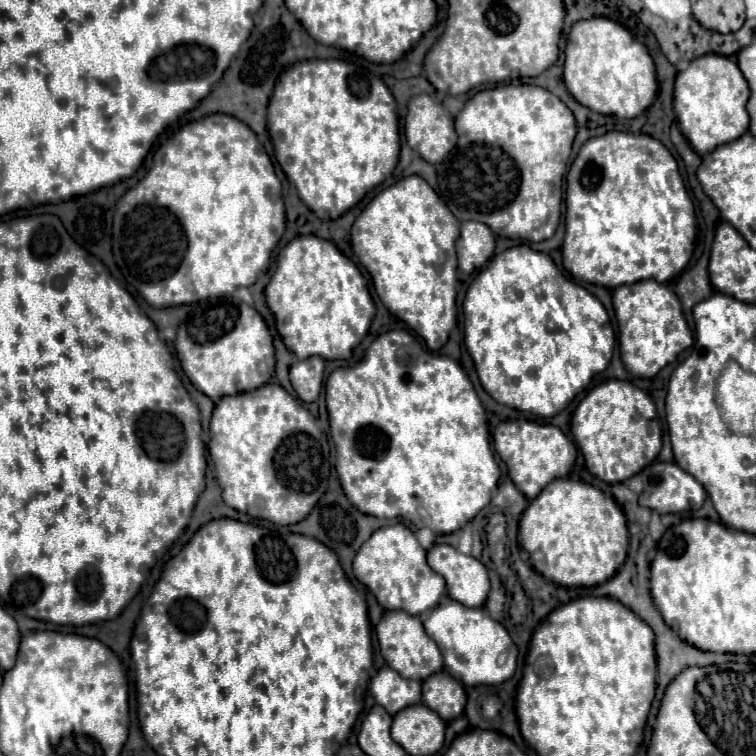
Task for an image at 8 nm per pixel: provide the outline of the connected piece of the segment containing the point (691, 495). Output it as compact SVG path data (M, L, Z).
M654 460L650 466L646 466L642 472L638 472L636 476L632 476L624 484L638 494L640 506L652 508L652 510L656 510L660 514L696 510L696 508L702 506L702 502L706 498L704 486L698 480L694 480L694 476L690 476L688 472L684 472L676 462Z

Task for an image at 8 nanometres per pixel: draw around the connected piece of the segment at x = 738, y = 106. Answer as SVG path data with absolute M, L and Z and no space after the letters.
M704 54L692 60L686 70L678 72L676 86L674 86L674 112L678 116L682 136L692 144L692 148L698 154L708 154L712 152L712 148L726 144L728 140L736 140L736 136L742 136L748 130L748 120L750 120L746 112L748 96L750 96L748 82L732 58L720 54Z

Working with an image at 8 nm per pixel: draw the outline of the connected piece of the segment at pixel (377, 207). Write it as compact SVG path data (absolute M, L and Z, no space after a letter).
M408 176L382 190L356 218L350 242L370 272L382 304L404 320L430 350L440 350L456 324L456 250L458 220L422 176Z

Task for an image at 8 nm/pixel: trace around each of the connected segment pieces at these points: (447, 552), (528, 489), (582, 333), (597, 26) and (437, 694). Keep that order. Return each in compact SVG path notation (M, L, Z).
M434 544L428 554L428 564L446 580L448 596L466 608L480 608L490 590L488 572L482 562L462 554L450 544Z
M524 418L504 420L494 428L492 438L496 452L508 466L512 482L528 500L532 500L532 496L536 496L544 484L548 484L548 480L554 480L556 476L568 476L576 460L576 446L558 426L552 424L538 424Z
M526 244L512 246L512 248L496 254L486 264L486 268L478 272L478 276L472 280L472 284L470 284L468 292L466 292L466 300L464 300L462 310L464 310L464 344L466 344L468 354L474 360L474 366L476 366L476 372L480 376L480 382L482 382L484 390L496 402L506 404L506 406L516 408L516 410L522 410L522 412L530 412L530 414L536 414L536 416L542 416L542 418L550 418L550 416L558 414L560 410L564 410L574 400L576 394L580 394L590 384L590 380L592 380L594 374L602 372L608 366L608 362L612 358L612 350L614 350L614 330L612 330L610 316L608 316L606 308L602 306L602 302L592 292L588 292L580 284L572 282L570 278L566 278L558 270L558 266L554 264L554 260L546 252L536 252L530 246L526 246Z
M604 16L576 22L570 30L564 54L564 86L582 106L598 114L636 118L652 104L658 90L654 60L646 46L634 40L618 22Z
M440 670L422 682L422 702L442 720L450 722L462 716L466 692L456 678L452 678L446 670Z

